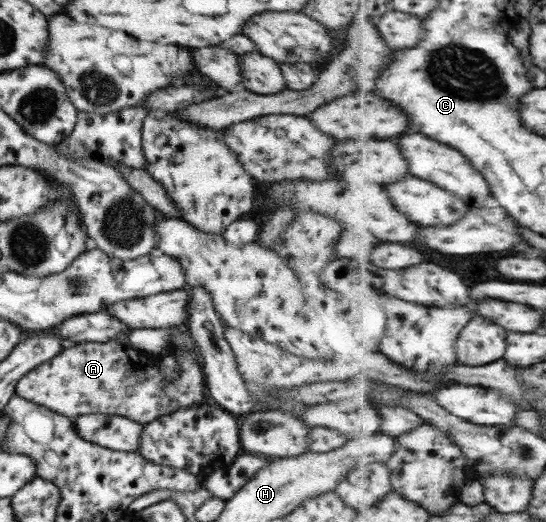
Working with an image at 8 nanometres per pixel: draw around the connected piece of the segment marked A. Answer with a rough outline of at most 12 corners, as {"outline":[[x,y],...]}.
{"outline":[[113,338],[29,371],[17,395],[67,417],[143,425],[205,400],[202,361]]}

